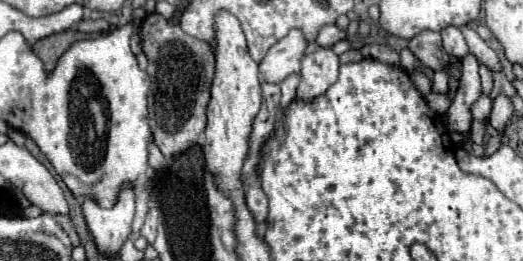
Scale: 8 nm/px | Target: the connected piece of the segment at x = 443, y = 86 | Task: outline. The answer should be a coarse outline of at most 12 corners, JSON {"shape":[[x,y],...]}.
{"shape":[[447,70],[434,72],[432,90],[446,94],[449,73]]}

